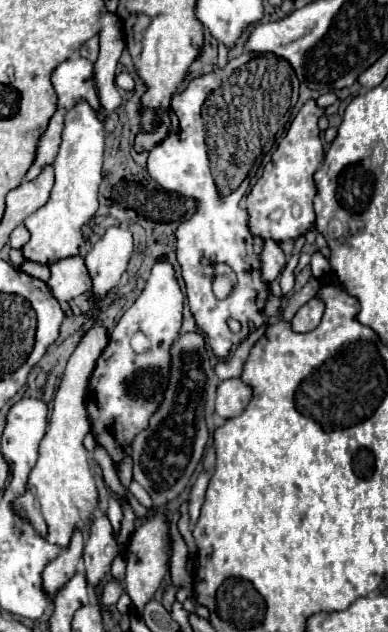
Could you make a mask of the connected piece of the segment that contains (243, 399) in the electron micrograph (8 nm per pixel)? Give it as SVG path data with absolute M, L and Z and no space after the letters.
M240 379L220 381L216 391L216 413L224 419L238 417L250 401L250 387L246 387Z

